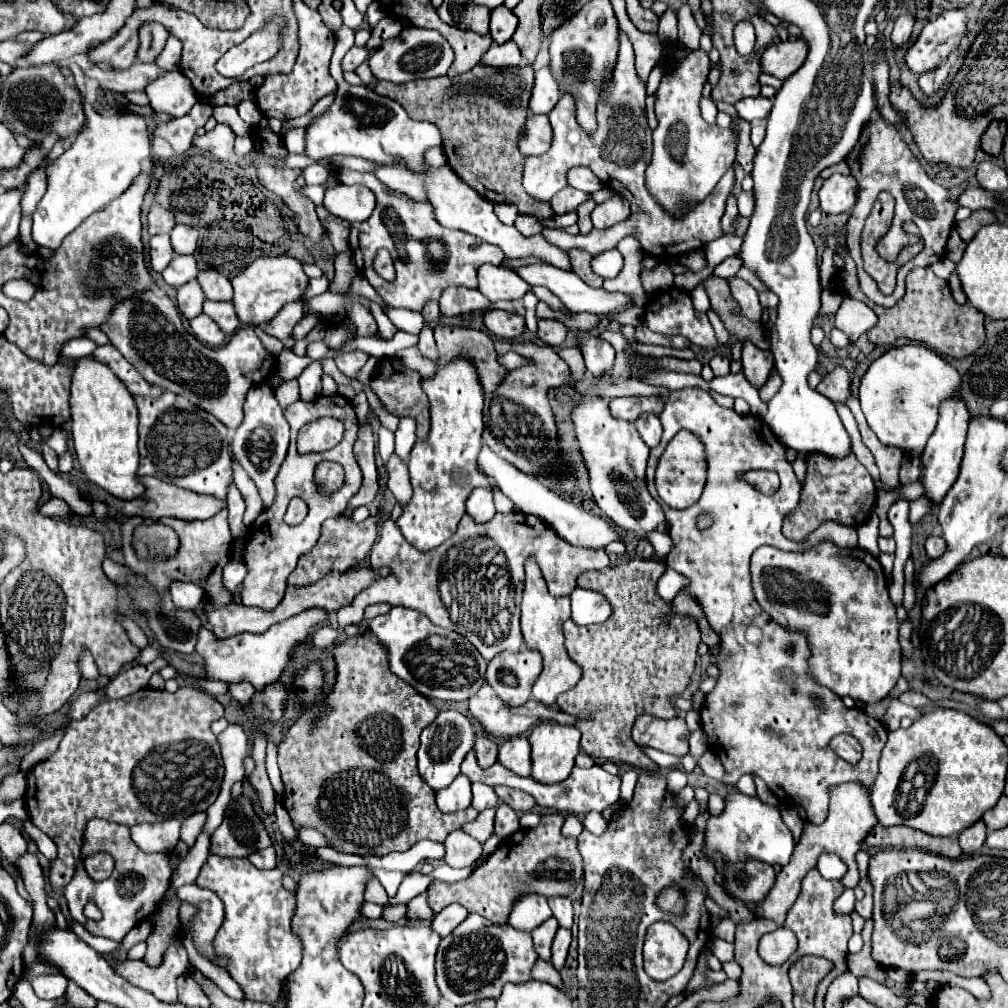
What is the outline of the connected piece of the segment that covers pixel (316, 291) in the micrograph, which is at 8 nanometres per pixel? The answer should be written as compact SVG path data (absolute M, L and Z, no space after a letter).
M325 275L320 278L313 278L309 280L309 286L305 290L305 294L301 297L302 302L306 302L313 296L317 296L327 291L327 285L329 281Z

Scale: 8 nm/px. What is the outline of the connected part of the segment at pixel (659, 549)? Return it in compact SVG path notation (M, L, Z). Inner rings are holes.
M653 530L653 532L645 532L643 536L637 534L637 538L643 538L643 540L649 540L653 544L653 550L655 550L655 556L657 558L665 558L669 554L669 550L673 548L673 542L669 538L667 532L659 532L659 530Z

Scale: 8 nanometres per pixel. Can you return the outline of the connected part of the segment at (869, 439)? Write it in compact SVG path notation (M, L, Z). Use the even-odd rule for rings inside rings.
M851 396L847 400L847 406L851 408L851 412L855 414L855 420L859 424L859 432L863 438L863 444L871 450L877 466L879 466L879 480L889 486L895 488L899 484L899 464L903 460L903 452L899 448L891 448L879 442L879 438L873 434L873 430L867 426L867 420L859 408L859 400L855 396Z

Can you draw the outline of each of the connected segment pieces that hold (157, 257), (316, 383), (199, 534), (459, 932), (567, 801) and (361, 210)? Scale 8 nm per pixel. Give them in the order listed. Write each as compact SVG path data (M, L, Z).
M169 234L151 236L151 240L149 240L151 268L155 272L163 272L165 266L171 262L171 258L173 258L173 248L171 248L171 242L169 242Z
M315 360L311 362L303 372L301 376L297 378L299 380L299 390L301 390L301 400L305 402L311 402L311 398L317 398L321 394L321 362Z
M223 508L219 514L215 514L213 518L207 518L207 520L191 520L191 522L187 522L187 520L177 520L177 518L163 518L163 520L157 520L157 522L167 524L177 532L177 536L179 536L177 554L167 558L167 560L161 560L161 562L157 558L141 560L137 556L137 550L133 548L133 532L135 532L135 528L139 524L153 524L153 522L147 520L147 518L141 518L141 516L129 516L129 518L125 518L125 522L121 526L125 564L135 572L145 574L147 580L153 582L159 590L169 588L169 584L173 580L195 582L195 584L201 584L203 588L207 588L207 594L209 594L209 598L213 602L217 602L217 604L231 602L227 590L221 584L221 572L223 572L223 566L227 562L227 554L231 552L231 542L233 542L233 536L231 536L229 524L227 524L227 508Z
M469 914L451 936L443 938L437 950L437 986L441 996L455 1006L465 1006L485 998L497 1000L507 982L523 984L531 980L531 968L537 960L531 934L511 928L509 924L497 926L479 914Z
M467 756L463 760L463 766L461 766L461 772L471 780L471 782L483 782L487 786L497 786L497 784L503 784L503 786L511 786L511 788L519 788L527 794L531 794L535 798L537 804L541 804L543 808L551 808L555 812L561 812L561 814L587 814L587 812L603 812L609 804L614 804L620 799L620 786L621 778L619 776L613 776L609 772L605 772L601 766L593 766L589 770L585 768L573 768L571 776L565 780L565 782L559 782L559 784L553 784L553 786L543 786L539 782L535 782L533 778L523 778L523 776L517 776L513 774L511 770L499 766L499 764L493 764L487 768L487 772L483 768L479 768L475 756Z
M329 186L325 190L323 206L335 214L337 218L343 218L347 222L355 220L367 220L375 208L375 196L365 186Z

